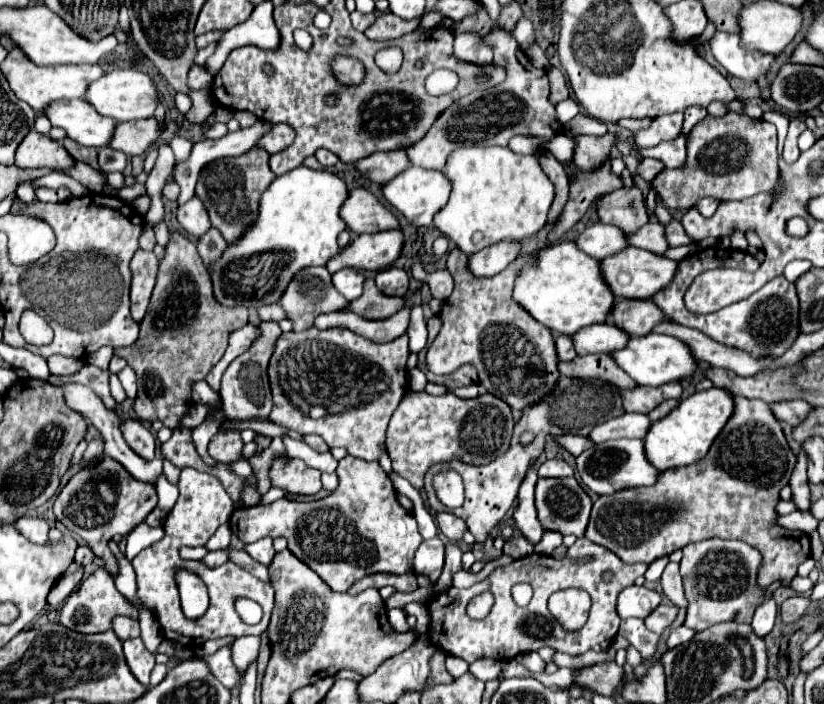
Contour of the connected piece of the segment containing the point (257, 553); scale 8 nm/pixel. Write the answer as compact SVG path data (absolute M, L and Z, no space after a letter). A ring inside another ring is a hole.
M261 538L261 540L253 542L253 544L245 544L243 550L245 550L253 560L257 560L257 562L261 562L261 564L267 566L267 564L271 562L273 554L275 554L271 542L273 542L271 538Z

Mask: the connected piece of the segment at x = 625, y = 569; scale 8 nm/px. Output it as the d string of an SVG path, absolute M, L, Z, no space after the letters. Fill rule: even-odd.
M579 538L569 548L569 554L563 560L555 560L555 558L543 556L543 554L531 554L531 556L519 558L507 566L495 568L485 580L481 580L469 588L451 586L445 592L435 594L427 606L429 618L431 618L427 634L429 634L429 640L433 646L437 646L439 650L443 650L447 654L459 656L469 664L479 658L513 660L515 656L519 656L519 652L533 652L533 650L539 650L541 646L549 646L557 652L575 654L575 656L585 654L589 650L603 652L611 646L611 642L619 630L619 622L621 622L621 618L617 616L617 610L615 610L617 594L625 586L631 586L635 582L635 578L643 576L645 570L647 570L647 564L627 564L621 558L613 556L613 552L609 552L607 548L601 548L599 544L593 544L591 540ZM585 556L589 558L589 562L577 562ZM605 572L613 574L613 578L609 582L603 580ZM517 582L531 584L531 588L533 588L533 598L525 608L519 608L511 596L511 588ZM565 588L583 588L589 592L589 596L593 600L589 620L577 632L565 632L561 628L561 624L547 610L549 596L553 592L565 590ZM485 590L491 590L495 596L493 610L489 612L487 618L473 620L467 616L465 606L473 596L477 596Z

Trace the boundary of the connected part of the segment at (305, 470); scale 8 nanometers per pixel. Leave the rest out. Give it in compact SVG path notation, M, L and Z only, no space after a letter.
M275 460L271 468L273 486L287 488L293 494L317 494L321 490L321 472L309 468L303 460Z

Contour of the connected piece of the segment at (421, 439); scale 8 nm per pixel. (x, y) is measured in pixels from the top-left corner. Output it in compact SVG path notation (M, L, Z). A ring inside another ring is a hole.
M409 392L393 412L385 446L393 462L393 470L407 478L417 490L423 488L425 472L441 460L463 460L467 464L487 464L509 448L513 434L511 408L493 394L473 400L461 400L453 392L431 396L427 392Z

